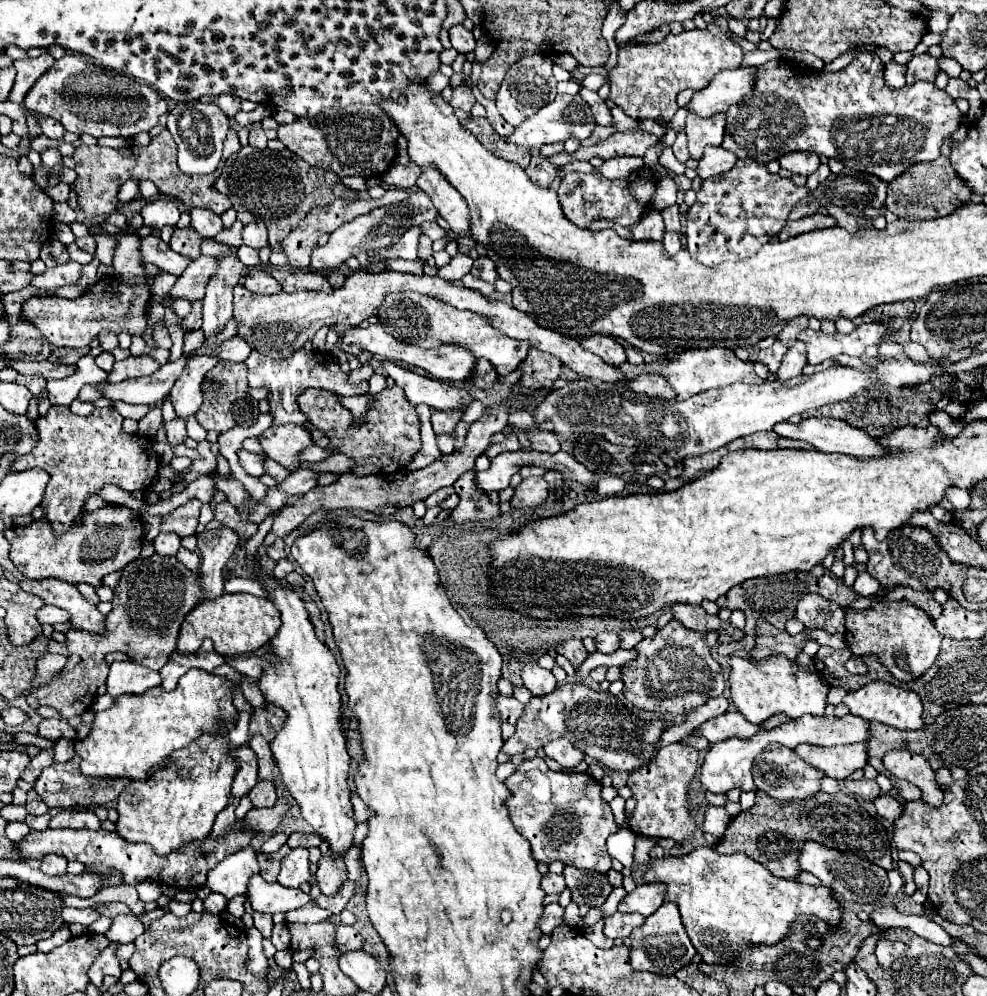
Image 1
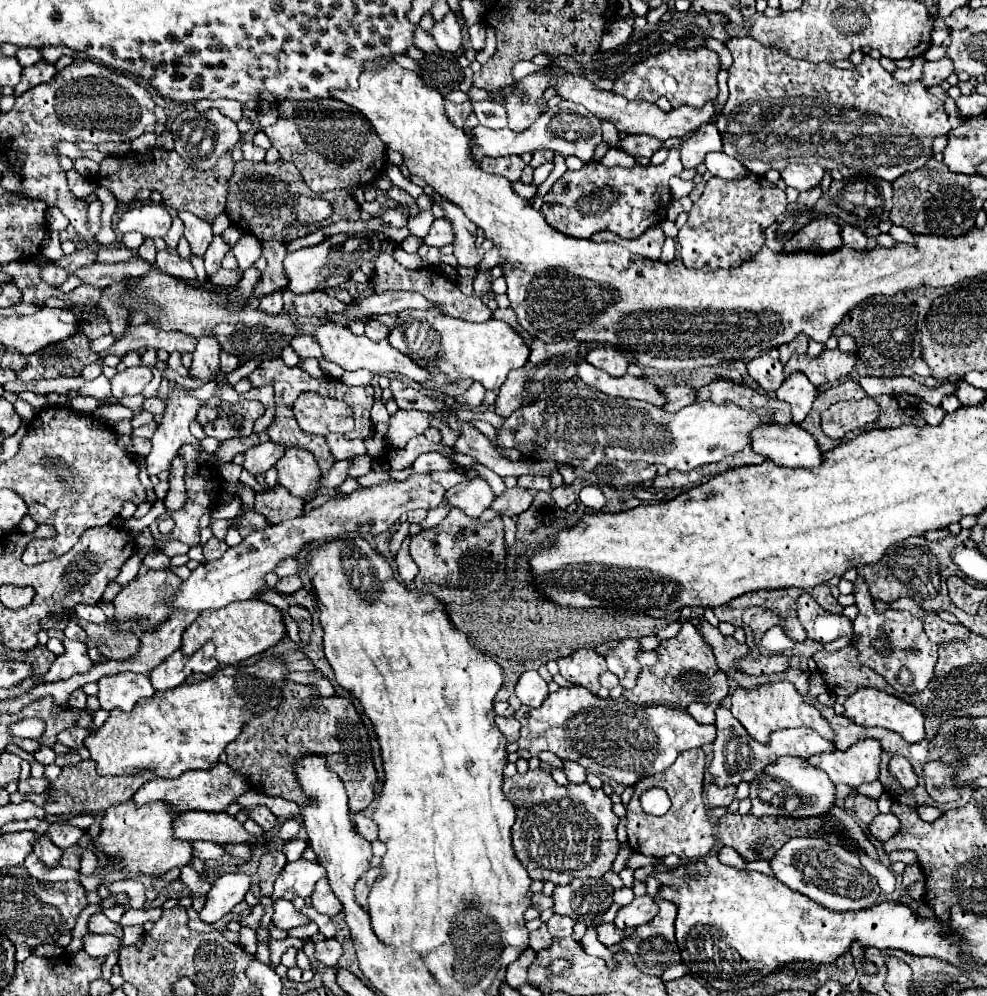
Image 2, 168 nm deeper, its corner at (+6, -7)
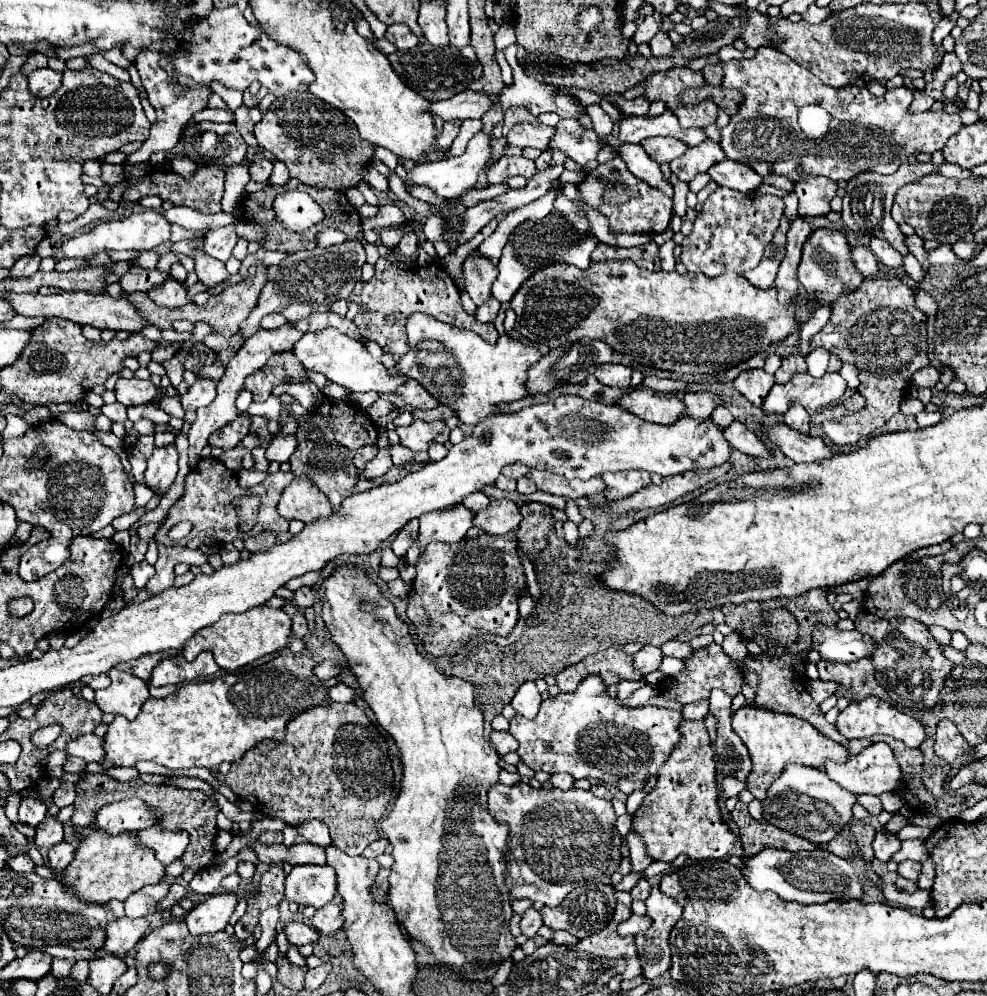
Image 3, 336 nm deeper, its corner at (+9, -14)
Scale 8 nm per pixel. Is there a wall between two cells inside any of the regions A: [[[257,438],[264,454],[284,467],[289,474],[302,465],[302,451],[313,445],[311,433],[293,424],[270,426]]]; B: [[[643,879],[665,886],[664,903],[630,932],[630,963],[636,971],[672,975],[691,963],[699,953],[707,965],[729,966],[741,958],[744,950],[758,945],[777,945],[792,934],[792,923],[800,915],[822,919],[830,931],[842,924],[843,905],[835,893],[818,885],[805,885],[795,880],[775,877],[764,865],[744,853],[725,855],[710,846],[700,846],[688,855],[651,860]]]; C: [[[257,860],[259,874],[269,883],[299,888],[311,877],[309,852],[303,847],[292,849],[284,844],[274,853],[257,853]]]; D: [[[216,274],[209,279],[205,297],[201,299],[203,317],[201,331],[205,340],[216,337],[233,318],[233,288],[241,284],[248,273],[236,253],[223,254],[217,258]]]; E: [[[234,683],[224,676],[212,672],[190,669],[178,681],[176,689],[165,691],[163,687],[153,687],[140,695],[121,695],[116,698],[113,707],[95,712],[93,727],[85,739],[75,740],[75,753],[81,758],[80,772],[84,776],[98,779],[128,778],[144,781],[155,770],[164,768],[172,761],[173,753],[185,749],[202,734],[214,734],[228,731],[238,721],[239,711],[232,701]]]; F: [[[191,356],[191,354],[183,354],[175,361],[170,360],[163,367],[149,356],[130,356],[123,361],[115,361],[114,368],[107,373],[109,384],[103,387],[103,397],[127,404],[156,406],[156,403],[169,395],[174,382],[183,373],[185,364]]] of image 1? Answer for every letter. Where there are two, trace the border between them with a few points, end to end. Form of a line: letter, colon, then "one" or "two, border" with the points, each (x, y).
A: one
B: two, border (665, 902), (672, 901), (678, 907), (684, 931), (697, 952)
C: two, border (292, 850), (280, 861), (280, 868), (276, 877), (277, 881)
D: one
E: one
F: two, border (161, 366), (152, 374), (109, 383)

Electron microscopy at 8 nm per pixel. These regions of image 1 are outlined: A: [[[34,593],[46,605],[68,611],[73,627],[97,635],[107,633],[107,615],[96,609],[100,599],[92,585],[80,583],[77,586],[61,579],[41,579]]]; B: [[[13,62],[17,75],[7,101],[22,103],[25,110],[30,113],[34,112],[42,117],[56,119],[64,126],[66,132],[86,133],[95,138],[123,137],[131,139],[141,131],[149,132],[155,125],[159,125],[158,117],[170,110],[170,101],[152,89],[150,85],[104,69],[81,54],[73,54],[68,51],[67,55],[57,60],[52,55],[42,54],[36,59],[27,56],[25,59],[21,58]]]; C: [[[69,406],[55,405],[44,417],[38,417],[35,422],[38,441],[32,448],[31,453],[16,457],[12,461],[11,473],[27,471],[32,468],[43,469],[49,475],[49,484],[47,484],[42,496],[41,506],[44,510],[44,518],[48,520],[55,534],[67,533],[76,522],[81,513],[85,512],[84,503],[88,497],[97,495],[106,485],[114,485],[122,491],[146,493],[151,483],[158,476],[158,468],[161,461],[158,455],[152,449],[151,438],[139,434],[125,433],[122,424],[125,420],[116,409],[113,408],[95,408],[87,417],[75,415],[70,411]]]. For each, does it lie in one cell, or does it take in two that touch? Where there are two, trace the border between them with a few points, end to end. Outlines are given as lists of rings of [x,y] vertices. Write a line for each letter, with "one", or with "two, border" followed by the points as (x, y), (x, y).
A: two, border (77, 586), (77, 590), (95, 606)
B: two, border (55, 60), (54, 64), (27, 91), (22, 103)
C: one

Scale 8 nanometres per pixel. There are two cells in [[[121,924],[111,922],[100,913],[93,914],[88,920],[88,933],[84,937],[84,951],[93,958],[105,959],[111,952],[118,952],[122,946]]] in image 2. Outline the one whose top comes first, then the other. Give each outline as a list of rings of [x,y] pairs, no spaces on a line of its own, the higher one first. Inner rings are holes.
[[[100,913],[93,914],[88,920],[88,933],[90,935],[97,934],[110,934],[111,936],[116,936],[119,939],[122,939],[123,928],[121,924],[117,922],[111,922],[109,918]]]
[[[87,934],[84,937],[84,951],[93,958],[105,959],[111,952],[121,949],[122,940],[110,934]]]

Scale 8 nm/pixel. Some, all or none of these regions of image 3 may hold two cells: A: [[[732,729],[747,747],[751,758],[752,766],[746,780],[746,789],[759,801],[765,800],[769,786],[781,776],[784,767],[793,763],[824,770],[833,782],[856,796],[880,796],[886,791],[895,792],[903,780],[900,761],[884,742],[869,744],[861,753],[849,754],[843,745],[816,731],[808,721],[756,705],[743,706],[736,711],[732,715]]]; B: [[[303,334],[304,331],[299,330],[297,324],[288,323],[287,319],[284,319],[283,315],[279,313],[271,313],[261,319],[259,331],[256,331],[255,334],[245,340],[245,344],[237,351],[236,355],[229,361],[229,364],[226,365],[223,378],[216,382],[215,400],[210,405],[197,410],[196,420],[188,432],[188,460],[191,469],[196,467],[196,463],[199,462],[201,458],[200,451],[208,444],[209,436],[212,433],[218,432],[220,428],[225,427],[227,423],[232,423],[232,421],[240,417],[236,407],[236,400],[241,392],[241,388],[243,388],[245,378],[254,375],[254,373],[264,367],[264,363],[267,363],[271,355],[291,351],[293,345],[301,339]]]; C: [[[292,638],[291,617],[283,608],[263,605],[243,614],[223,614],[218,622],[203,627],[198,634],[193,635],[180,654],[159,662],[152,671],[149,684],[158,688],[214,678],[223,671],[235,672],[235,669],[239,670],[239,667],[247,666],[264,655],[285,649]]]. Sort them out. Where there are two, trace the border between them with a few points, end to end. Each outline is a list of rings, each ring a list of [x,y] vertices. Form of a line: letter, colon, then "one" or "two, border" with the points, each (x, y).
A: two, border (850, 754), (846, 761), (842, 763), (828, 759), (823, 764), (824, 769)
B: two, border (287, 323), (285, 322), (280, 326), (270, 329), (260, 328)
C: two, border (181, 653), (187, 660), (193, 660), (203, 650), (208, 649), (222, 671)

